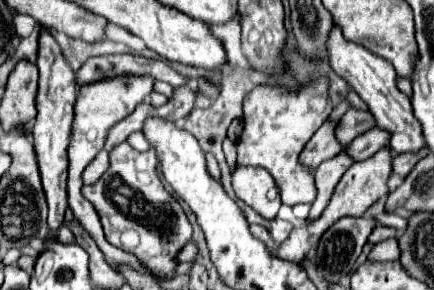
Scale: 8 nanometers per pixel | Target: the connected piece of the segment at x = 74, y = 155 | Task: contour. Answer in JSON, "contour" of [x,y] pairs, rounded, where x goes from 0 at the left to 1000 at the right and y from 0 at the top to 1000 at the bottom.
{"contour":[[[265,262],[256,276],[233,276],[219,290],[196,290],[182,303],[182,331],[173,352],[173,400],[168,400],[168,434],[164,434],[164,503],[154,510],[154,538],[159,538],[159,621],[154,621],[154,669],[159,669],[159,710],[173,731],[173,752],[191,772],[191,786],[214,814],[214,828],[224,834],[228,862],[242,876],[251,917],[260,903],[283,903],[283,910],[302,910],[306,924],[334,931],[343,938],[334,917],[325,917],[320,903],[306,903],[297,890],[293,869],[256,848],[242,814],[237,814],[237,786],[228,766],[228,745],[214,717],[214,703],[205,690],[191,683],[187,669],[187,593],[196,586],[196,572],[237,517],[242,483],[247,483],[247,455],[279,421],[283,407],[293,407],[316,359],[325,359],[334,345],[334,331],[348,324],[357,276],[348,276],[348,262]]]}

